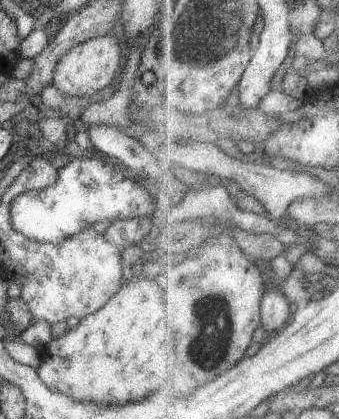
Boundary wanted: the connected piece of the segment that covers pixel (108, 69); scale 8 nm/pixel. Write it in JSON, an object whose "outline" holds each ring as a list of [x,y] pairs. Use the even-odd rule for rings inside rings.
{"outline":[[[106,35],[103,37],[94,37],[73,46],[58,60],[54,68],[51,84],[56,86],[60,92],[66,96],[89,98],[98,91],[103,90],[118,78],[120,68],[120,58],[122,50],[120,49],[121,38]]]}

